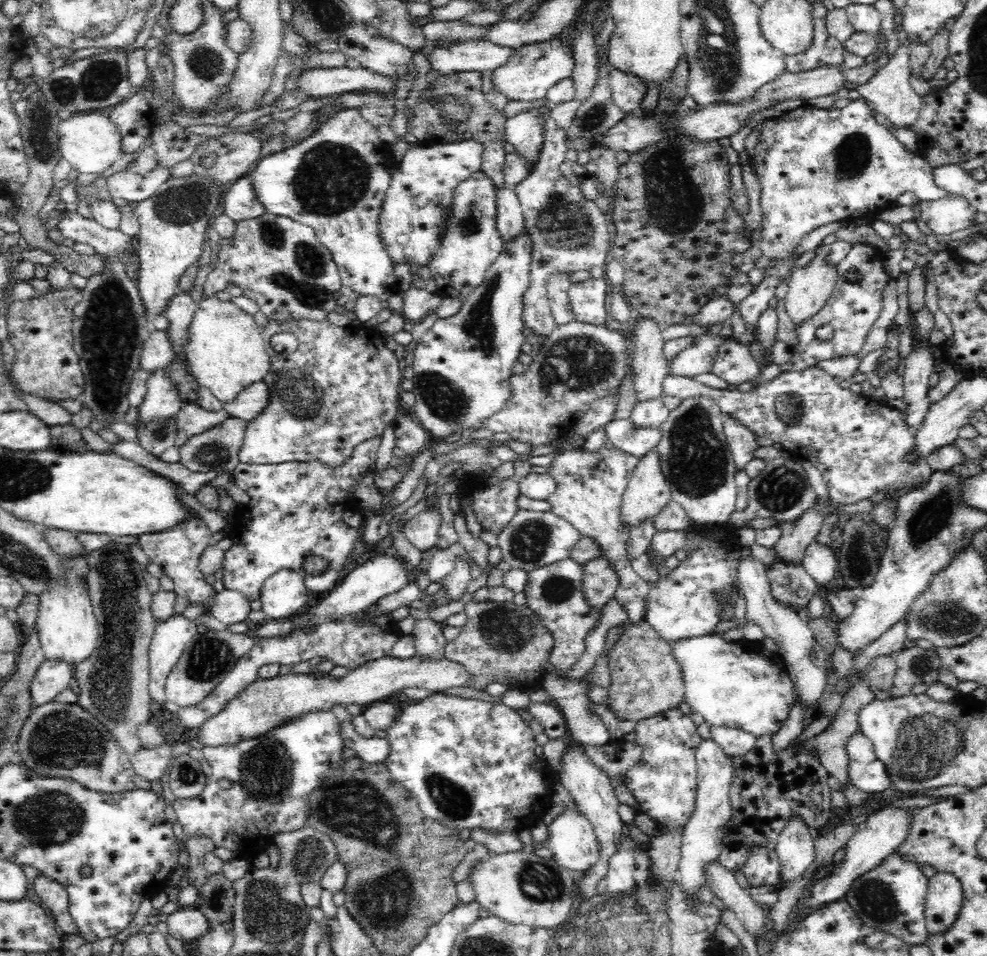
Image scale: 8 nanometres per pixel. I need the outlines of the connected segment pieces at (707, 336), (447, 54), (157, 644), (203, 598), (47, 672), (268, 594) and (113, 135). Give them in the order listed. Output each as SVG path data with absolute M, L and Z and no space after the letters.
M716 330L703 333L691 347L669 361L670 374L692 378L711 372L719 347L726 342L725 338L717 336Z
M486 39L456 42L449 47L438 47L428 55L431 63L429 78L434 70L441 75L453 72L493 71L516 52L515 48L500 46Z
M181 615L157 623L148 650L150 667L149 694L164 706L167 702L165 683L186 645L193 639L196 622Z
M190 518L190 520L182 520L174 528L142 534L137 539L150 562L162 566L164 574L173 580L173 591L176 594L188 598L190 603L200 604L209 609L215 602L217 592L212 583L206 581L205 574L198 566L201 554L206 547L210 546L212 534L213 532L208 529L202 519Z
M44 660L30 684L32 709L49 704L70 687L75 666L65 660Z
M286 569L275 572L262 584L261 610L266 620L295 617L308 607L309 593L300 573Z
M101 111L74 113L69 119L61 120L58 126L58 148L61 157L79 173L100 174L118 162L124 154L122 133L110 121L108 114Z

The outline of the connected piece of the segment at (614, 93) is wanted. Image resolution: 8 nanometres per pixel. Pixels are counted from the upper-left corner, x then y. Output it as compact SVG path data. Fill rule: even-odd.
M612 69L609 72L611 97L620 110L628 115L639 113L648 84L633 74Z

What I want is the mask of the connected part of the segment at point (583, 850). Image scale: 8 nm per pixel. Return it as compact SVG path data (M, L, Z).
M573 806L548 826L554 860L562 868L586 872L598 858L600 845L593 825Z

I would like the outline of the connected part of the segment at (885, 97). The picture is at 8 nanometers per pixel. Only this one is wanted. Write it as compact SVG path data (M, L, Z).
M908 38L904 40L895 50L894 56L881 69L877 70L874 77L866 84L856 86L860 95L874 104L875 110L880 115L886 116L891 124L900 128L909 128L914 124L921 106L922 97L912 89L908 81L911 75L908 50L916 44L922 44L922 41L912 41Z

